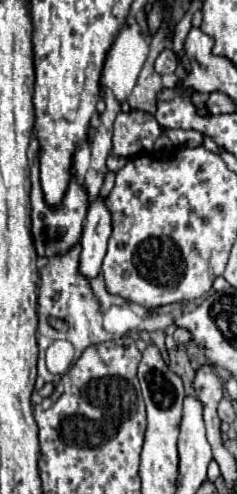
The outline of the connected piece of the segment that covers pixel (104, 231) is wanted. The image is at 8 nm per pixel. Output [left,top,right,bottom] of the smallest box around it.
[80,196,110,280]

